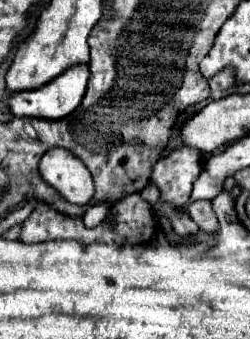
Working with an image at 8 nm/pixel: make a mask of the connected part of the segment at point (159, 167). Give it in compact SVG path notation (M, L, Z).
M194 148L172 150L168 156L162 156L152 168L150 182L160 188L160 198L174 204L184 206L190 200L192 184L198 178L204 164L204 154Z

